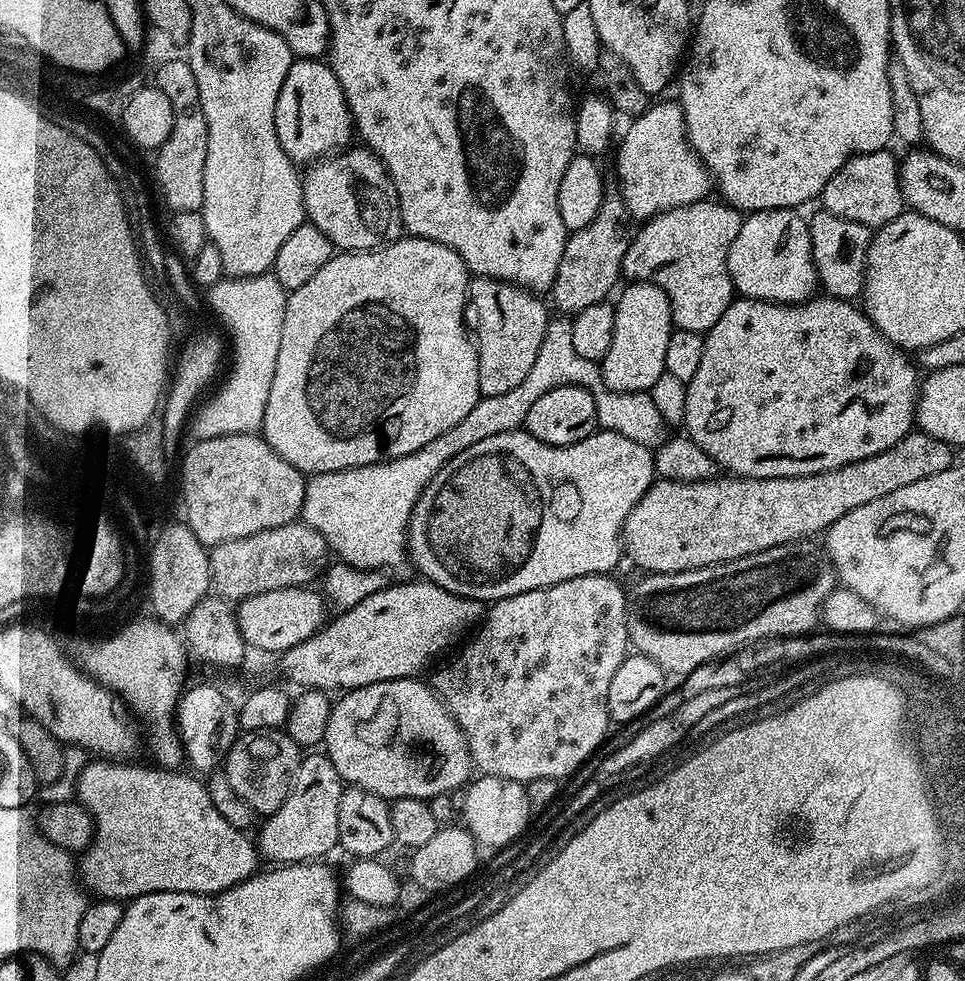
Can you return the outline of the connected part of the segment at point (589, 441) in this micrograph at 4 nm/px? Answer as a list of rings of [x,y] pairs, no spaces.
[[[526,430],[499,432],[490,438],[482,438],[482,442],[474,442],[474,446],[462,450],[462,454],[454,454],[454,458],[445,462],[442,470],[438,470],[438,474],[434,474],[434,478],[430,478],[426,488],[420,492],[408,523],[408,560],[420,571],[417,573],[423,579],[442,586],[442,590],[450,590],[450,594],[485,602],[510,598],[526,590],[554,586],[566,578],[578,578],[582,574],[612,574],[617,571],[615,568],[620,564],[620,556],[622,560],[622,533],[626,518],[630,510],[634,510],[636,503],[648,493],[648,487],[656,479],[656,458],[653,449],[642,446],[622,434],[597,430],[591,436],[582,438],[582,442],[574,442],[570,446],[554,446],[534,438]]]

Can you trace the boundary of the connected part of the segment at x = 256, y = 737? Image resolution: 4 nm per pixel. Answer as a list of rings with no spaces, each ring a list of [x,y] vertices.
[[[287,731],[244,732],[237,735],[222,761],[222,771],[234,794],[252,808],[253,813],[267,818],[286,802],[302,759],[302,749],[288,737]]]

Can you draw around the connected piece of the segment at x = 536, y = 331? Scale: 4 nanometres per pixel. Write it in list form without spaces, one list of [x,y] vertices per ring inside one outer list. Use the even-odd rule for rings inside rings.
[[[502,280],[502,286],[506,286],[502,292],[502,302],[506,304],[508,312],[512,314],[516,308],[520,312],[522,324],[516,324],[516,342],[510,342],[510,350],[484,350],[476,352],[478,358],[478,386],[481,397],[501,396],[508,391],[514,390],[526,378],[530,366],[534,366],[534,358],[538,358],[538,346],[542,346],[542,338],[548,329],[550,312],[544,309],[544,304],[539,295],[533,294],[526,288],[520,288],[516,284],[507,284]],[[522,326],[522,328],[520,328]]]

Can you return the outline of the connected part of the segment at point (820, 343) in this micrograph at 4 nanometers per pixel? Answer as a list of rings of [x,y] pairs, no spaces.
[[[827,294],[813,295],[812,299],[803,304],[776,304],[772,300],[736,298],[722,314],[722,318],[718,318],[718,322],[714,322],[712,329],[704,336],[702,363],[687,385],[683,427],[688,439],[698,442],[698,446],[702,446],[702,450],[706,450],[706,454],[710,454],[710,458],[721,469],[729,468],[724,470],[733,477],[790,478],[838,470],[850,462],[858,462],[874,454],[882,454],[882,450],[890,450],[890,446],[902,442],[902,438],[913,431],[922,380],[919,375],[916,377],[917,365],[913,361],[912,365],[908,356],[905,349],[890,342],[890,338],[886,338],[886,334],[882,334],[878,326],[874,326],[874,322],[870,322],[865,312],[851,300],[839,300]]]

